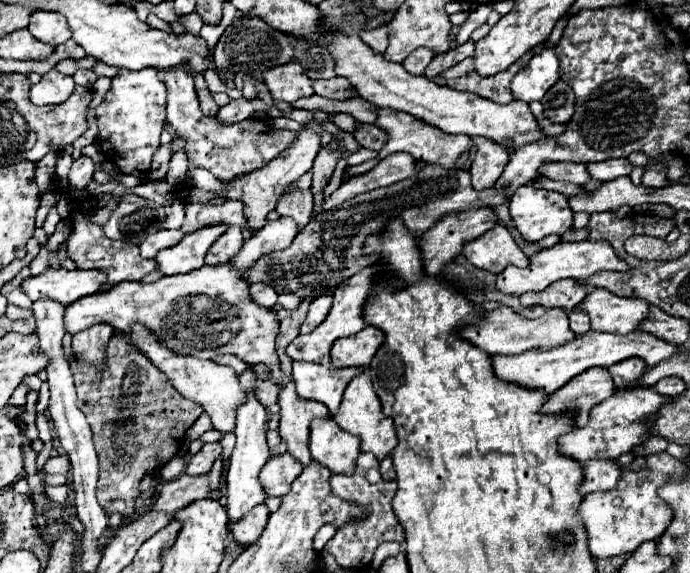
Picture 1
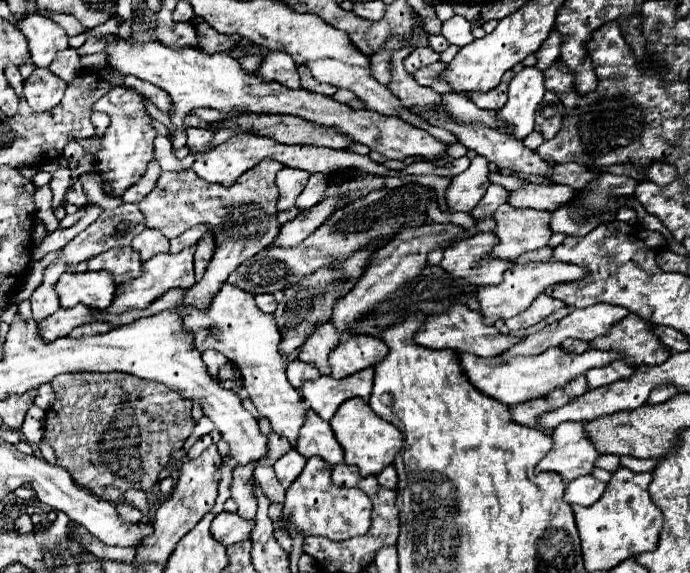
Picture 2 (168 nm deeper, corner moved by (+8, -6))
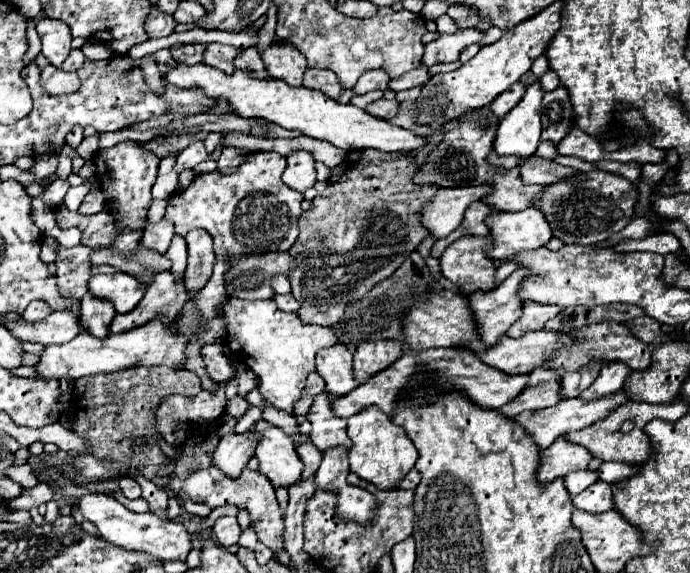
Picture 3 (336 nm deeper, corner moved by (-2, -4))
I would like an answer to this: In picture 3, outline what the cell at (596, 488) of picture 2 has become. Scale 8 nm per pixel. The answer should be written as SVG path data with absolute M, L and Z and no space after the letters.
M597 480L581 494L573 496L573 504L575 508L587 512L607 512L613 508L613 484Z

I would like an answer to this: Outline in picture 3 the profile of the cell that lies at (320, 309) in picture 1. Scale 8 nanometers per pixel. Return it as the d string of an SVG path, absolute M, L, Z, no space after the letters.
M343 344L321 348L315 356L315 362L317 372L323 376L327 384L327 392L331 392L333 396L343 396L357 386L351 372L353 354L347 348L343 348Z

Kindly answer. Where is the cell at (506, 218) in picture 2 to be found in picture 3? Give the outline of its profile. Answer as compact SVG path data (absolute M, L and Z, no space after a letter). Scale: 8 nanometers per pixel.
M531 206L521 212L493 212L487 216L493 248L489 256L495 262L505 262L523 250L537 250L545 246L553 234L545 214Z

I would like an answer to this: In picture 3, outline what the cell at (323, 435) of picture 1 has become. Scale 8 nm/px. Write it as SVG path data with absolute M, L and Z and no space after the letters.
M325 392L315 398L315 402L307 414L307 420L313 426L311 442L317 446L317 450L325 452L327 448L335 448L335 446L343 446L349 450L353 446L345 434L347 420L341 420L331 412Z

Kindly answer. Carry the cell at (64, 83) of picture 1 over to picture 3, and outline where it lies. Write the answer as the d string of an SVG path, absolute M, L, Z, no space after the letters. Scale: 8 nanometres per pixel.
M49 64L41 72L39 84L51 96L65 96L65 94L73 94L79 88L79 76L77 74L67 74L61 68L55 68L55 66Z

